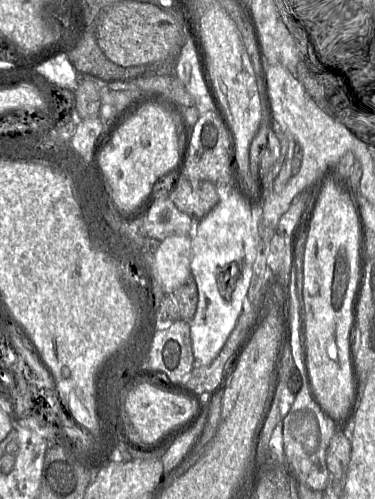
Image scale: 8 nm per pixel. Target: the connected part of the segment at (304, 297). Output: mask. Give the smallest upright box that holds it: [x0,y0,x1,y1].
[296,183,358,425]

